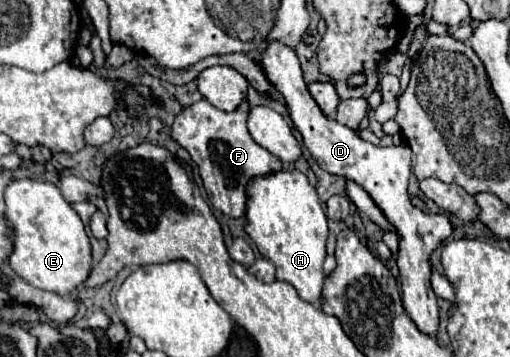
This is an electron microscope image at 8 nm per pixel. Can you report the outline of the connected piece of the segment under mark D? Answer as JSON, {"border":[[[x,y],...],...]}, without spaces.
{"border":[[[270,43],[268,49],[260,55],[260,65],[266,77],[270,79],[270,83],[274,83],[276,91],[286,99],[286,107],[290,111],[294,127],[300,131],[304,145],[308,147],[312,157],[318,161],[318,165],[328,173],[346,177],[350,181],[356,181],[360,187],[364,187],[368,195],[374,199],[374,203],[380,207],[388,223],[394,227],[398,235],[396,261],[398,261],[398,269],[402,277],[400,283],[402,283],[404,309],[422,333],[428,333],[430,337],[434,337],[438,331],[438,297],[430,287],[430,273],[432,273],[430,255],[442,243],[442,239],[452,235],[454,225],[442,213],[438,215],[424,213],[422,209],[412,205],[408,193],[412,157],[410,147],[372,145],[364,141],[354,129],[340,125],[332,117],[326,117],[320,111],[318,103],[308,93],[308,87],[302,79],[298,57],[290,47],[282,43]]]}

